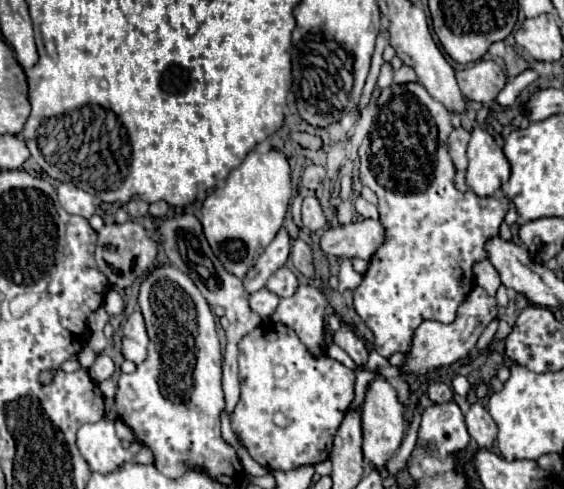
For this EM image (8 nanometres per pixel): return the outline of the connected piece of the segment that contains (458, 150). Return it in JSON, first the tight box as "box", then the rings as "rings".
{"box":[449,126,471,170],"rings":[[[463,126],[455,128],[449,134],[449,156],[451,156],[451,160],[453,160],[457,170],[465,170],[467,168],[467,154],[465,154],[465,150],[467,150],[469,136],[471,136],[471,132],[467,128],[463,128]]]}

